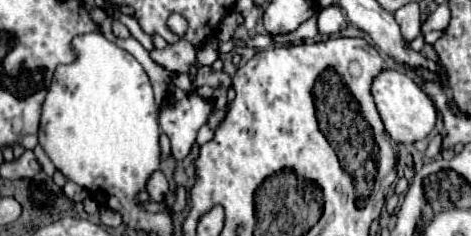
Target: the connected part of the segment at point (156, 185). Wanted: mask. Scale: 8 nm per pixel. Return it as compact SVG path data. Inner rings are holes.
M155 171L149 177L149 183L145 185L145 189L149 193L149 199L155 201L155 203L159 203L159 201L163 201L165 193L169 191L169 183L167 183L167 179L165 179L165 175L161 171Z

